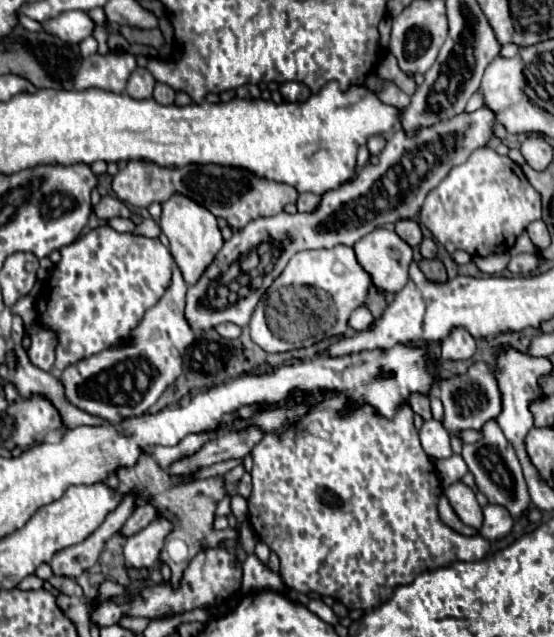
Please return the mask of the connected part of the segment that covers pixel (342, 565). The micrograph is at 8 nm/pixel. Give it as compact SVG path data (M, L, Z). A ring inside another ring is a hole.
M334 396L334 398L330 398L330 400L326 400L326 402L322 402L322 406L316 406L314 410L310 410L310 414L306 414L306 418L298 424L298 426L288 426L288 430L282 434L282 436L274 436L274 434L266 434L254 448L252 448L252 452L250 452L250 456L252 456L252 462L254 462L254 466L252 466L252 484L254 484L254 488L252 488L252 496L250 496L250 500L248 500L248 516L250 516L250 524L252 524L252 528L254 528L254 532L258 534L258 538L260 540L264 540L264 542L268 542L270 546L272 546L272 550L280 556L280 576L282 576L282 580L286 582L286 586L290 586L290 588L294 588L294 590L298 590L298 592L302 592L302 594L308 594L308 592L316 592L316 594L322 594L322 596L332 596L332 598L336 598L336 600L340 600L346 608L350 608L350 610L354 610L354 608L362 608L362 610L374 610L374 608L378 608L378 606L382 606L382 604L386 604L390 598L392 598L392 592L398 588L398 586L404 586L404 584L410 584L410 582L414 582L414 578L416 578L416 574L420 574L420 570L422 568L438 568L438 566L448 566L448 564L454 564L454 562L474 562L474 560L482 560L486 554L488 554L488 550L490 550L490 542L486 540L486 538L482 538L482 536L462 536L462 534L458 534L458 532L454 532L452 528L448 528L446 524L442 524L442 520L438 518L438 510L436 510L436 504L438 504L438 498L440 498L440 494L442 494L442 488L440 488L440 480L438 480L438 474L434 472L434 466L430 464L430 460L428 460L428 456L426 456L426 452L422 450L422 446L420 446L420 438L418 438L418 432L416 432L416 428L414 428L414 424L412 424L412 416L414 416L414 412L412 412L412 408L406 404L406 406L402 406L402 410L398 410L398 414L392 418L392 420L386 420L386 418L382 418L378 412L374 412L370 406L360 406L360 408L354 408L346 418L340 418L340 416L336 416L340 410L344 408L344 398L338 398L338 396ZM266 514L270 514L270 518L274 518L274 522L272 522L272 526L274 528L270 528L270 526L266 526L266 522L264 522L264 518L266 518Z

